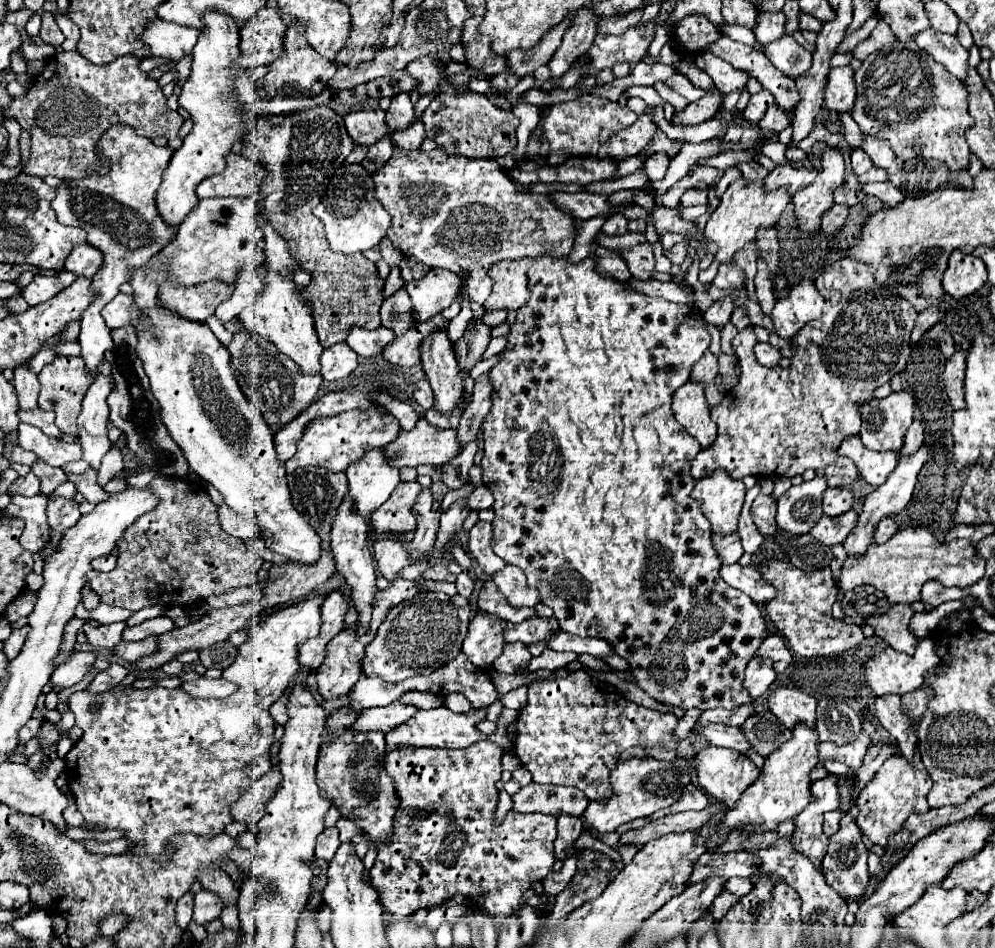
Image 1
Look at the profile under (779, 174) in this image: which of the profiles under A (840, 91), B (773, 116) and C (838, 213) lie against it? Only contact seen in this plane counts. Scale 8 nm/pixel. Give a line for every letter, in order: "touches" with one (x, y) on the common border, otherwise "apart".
A: apart
B: apart
C: apart

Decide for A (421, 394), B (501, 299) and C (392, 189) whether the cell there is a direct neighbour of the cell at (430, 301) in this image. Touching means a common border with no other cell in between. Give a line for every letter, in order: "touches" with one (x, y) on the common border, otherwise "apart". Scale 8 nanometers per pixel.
A: apart
B: apart
C: touches (452, 271)

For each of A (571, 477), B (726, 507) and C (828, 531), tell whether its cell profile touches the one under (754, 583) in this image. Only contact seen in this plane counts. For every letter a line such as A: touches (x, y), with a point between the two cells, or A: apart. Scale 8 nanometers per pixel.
A: touches (737, 588)
B: apart
C: apart

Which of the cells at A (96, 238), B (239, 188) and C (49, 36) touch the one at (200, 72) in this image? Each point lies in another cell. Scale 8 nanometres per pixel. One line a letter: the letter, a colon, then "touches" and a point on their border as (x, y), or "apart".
A: touches (155, 197)
B: touches (217, 173)
C: apart

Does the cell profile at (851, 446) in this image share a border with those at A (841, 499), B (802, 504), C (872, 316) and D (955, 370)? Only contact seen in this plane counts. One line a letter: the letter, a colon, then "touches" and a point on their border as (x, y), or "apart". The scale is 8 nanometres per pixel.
A: apart
B: apart
C: touches (846, 456)
D: apart

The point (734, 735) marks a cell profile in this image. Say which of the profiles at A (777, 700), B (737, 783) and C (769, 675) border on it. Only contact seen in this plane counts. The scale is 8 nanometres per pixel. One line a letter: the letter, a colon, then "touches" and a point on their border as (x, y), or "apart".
A: apart
B: touches (726, 748)
C: apart

